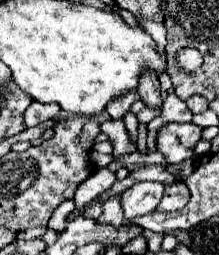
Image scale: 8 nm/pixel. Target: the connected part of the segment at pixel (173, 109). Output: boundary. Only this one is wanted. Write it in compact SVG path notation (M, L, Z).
M170 90L170 94L168 94L168 98L162 102L160 116L154 118L147 124L148 151L146 154L150 154L150 152L156 150L156 132L158 132L162 125L168 124L168 122L192 122L192 112L190 112L188 106L184 104L184 100L180 100L172 90Z

